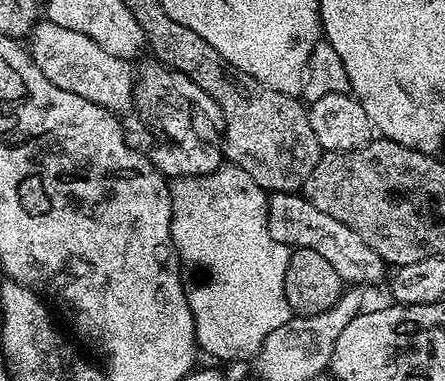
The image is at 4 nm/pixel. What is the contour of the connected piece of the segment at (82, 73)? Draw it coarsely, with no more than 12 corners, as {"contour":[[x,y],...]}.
{"contour":[[41,18],[27,51],[43,78],[114,114],[134,65]]}

